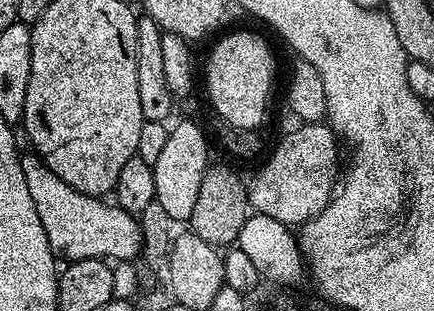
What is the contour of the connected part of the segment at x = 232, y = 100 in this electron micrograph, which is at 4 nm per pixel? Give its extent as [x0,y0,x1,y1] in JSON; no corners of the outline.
[206,32,274,129]

